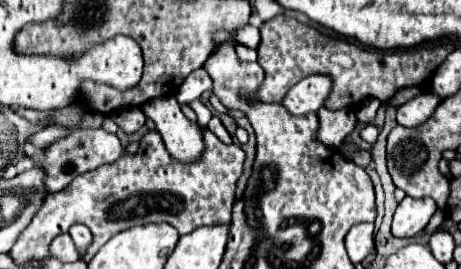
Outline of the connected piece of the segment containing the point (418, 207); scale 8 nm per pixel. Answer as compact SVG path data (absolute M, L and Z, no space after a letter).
M405 197L393 215L391 233L395 237L415 237L419 231L425 229L425 225L429 223L435 211L437 211L437 205L429 197L423 197L423 199Z

